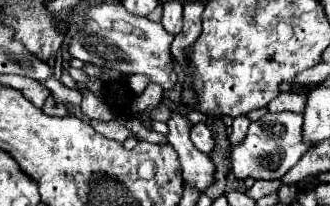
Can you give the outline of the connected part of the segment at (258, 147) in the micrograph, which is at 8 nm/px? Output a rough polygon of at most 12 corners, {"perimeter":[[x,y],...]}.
{"perimeter":[[265,113],[231,149],[231,171],[281,179],[311,147],[303,117]]}

